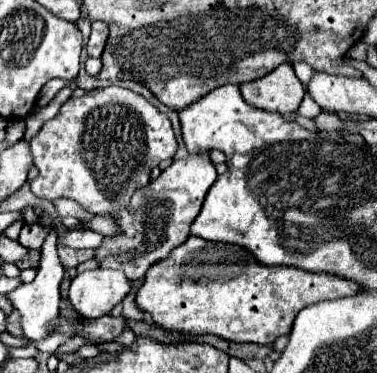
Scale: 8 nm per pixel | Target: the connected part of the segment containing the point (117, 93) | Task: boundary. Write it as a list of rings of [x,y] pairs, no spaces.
[[[110,85],[86,97],[68,99],[58,115],[44,123],[40,133],[30,141],[34,165],[38,169],[36,179],[30,181],[30,191],[44,199],[68,197],[78,201],[86,211],[98,215],[112,215],[120,207],[130,203],[136,189],[142,189],[150,181],[152,167],[158,167],[162,159],[172,159],[176,153],[176,137],[170,119],[160,113],[140,93],[134,93],[120,85]]]

